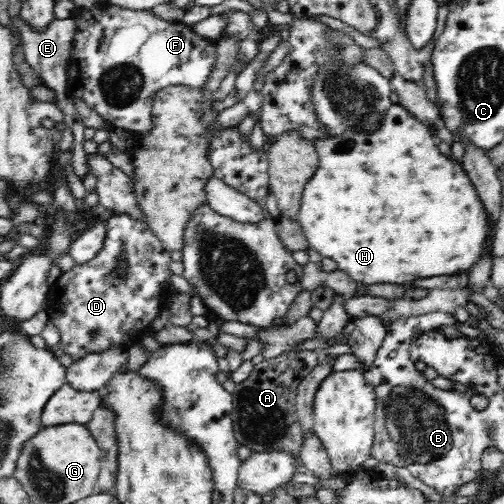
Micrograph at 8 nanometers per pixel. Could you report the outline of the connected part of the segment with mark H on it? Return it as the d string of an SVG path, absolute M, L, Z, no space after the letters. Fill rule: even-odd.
M392 103L384 116L380 118L380 124L372 128L372 132L366 132L363 128L346 128L342 134L332 135L324 140L314 139L319 162L315 173L310 181L304 185L302 192L300 211L296 220L302 228L304 238L306 238L309 248L318 252L323 258L330 258L338 263L338 269L345 272L349 278L359 284L370 285L384 282L384 284L404 284L412 282L418 278L432 278L432 276L442 276L442 274L456 274L456 272L466 272L482 254L484 240L488 236L488 220L484 206L478 198L476 188L472 186L470 178L466 176L464 168L444 154L440 154L437 140L430 129L422 124L411 112L406 110L401 104Z

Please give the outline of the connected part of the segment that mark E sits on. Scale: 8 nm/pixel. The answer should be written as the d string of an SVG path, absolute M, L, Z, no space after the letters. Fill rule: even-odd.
M19 14L18 18L10 18L10 24L20 32L21 46L25 54L25 59L34 72L40 76L42 84L55 92L55 103L57 107L64 112L65 117L63 122L66 127L72 130L74 141L70 148L72 151L72 168L76 172L81 182L84 182L84 177L90 173L87 162L87 154L84 152L84 123L80 119L79 112L76 110L76 105L67 96L67 84L66 84L66 60L70 56L70 50L72 50L72 32L74 32L74 19L68 17L66 19L52 19L52 22L48 22L44 28L35 28L31 24L28 24Z

